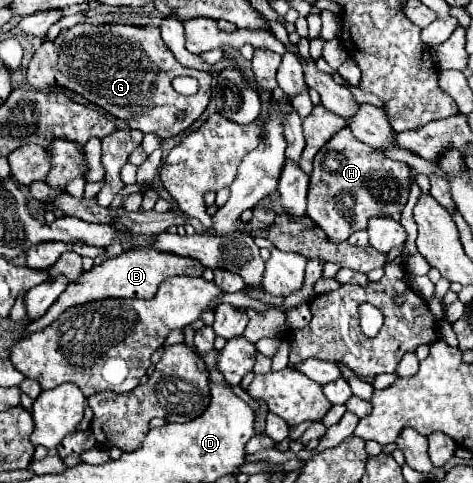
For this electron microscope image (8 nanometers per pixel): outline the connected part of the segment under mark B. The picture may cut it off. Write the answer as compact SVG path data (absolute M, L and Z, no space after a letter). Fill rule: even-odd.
M129 249L123 251L119 257L107 259L101 265L95 265L91 271L83 273L77 281L73 281L61 295L59 299L51 305L51 309L39 317L37 321L33 321L27 327L27 333L35 333L39 329L45 329L47 325L51 325L65 309L73 307L73 305L81 305L87 301L97 301L97 299L105 299L105 297L135 297L135 299L151 299L157 293L157 287L175 275L189 275L189 277L201 277L205 271L203 265L199 265L199 261L191 259L191 257L179 257L175 253L159 253L157 249Z

